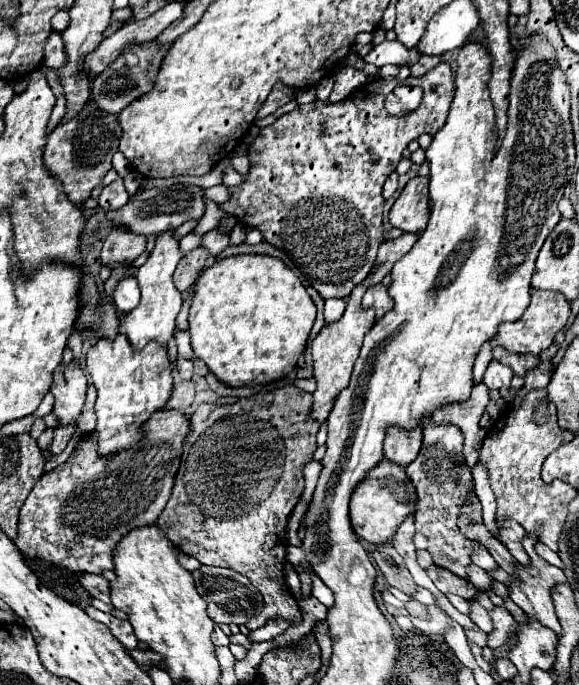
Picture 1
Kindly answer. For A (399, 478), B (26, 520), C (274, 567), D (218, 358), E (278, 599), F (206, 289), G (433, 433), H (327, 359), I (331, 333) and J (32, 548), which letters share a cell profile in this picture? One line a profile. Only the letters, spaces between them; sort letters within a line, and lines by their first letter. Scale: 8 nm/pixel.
A
B J
C E
D F
G
H I

